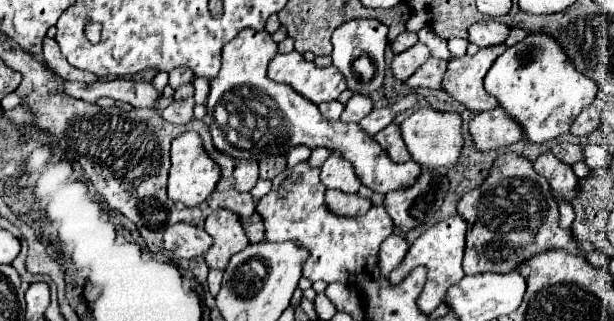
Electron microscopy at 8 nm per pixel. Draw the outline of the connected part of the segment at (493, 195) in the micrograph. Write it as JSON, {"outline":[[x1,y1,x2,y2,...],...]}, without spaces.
{"outline":[[502,153,484,183,468,191,460,203,458,213,468,221,464,273,510,273,520,263,550,249,564,249,586,259,586,253,576,245,568,229,560,227,558,203,550,185,532,167,532,161,518,153]]}

